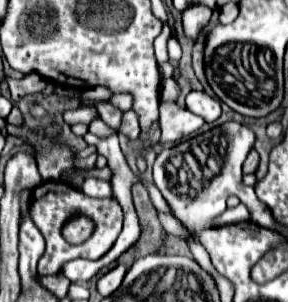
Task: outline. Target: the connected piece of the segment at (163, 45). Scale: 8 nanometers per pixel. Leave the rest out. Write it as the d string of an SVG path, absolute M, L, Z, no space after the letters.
M165 24L163 32L155 38L155 56L157 56L159 64L167 62L167 40L169 40L169 36L171 36L171 28Z

